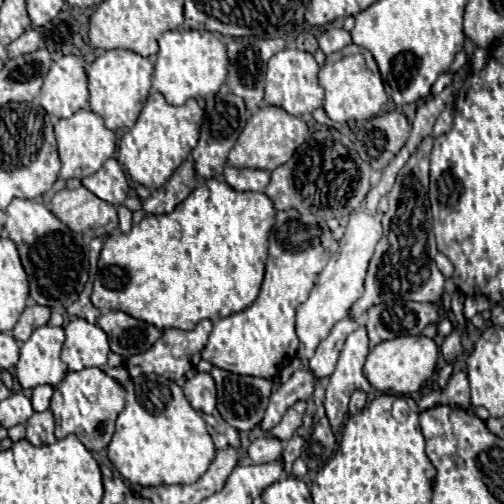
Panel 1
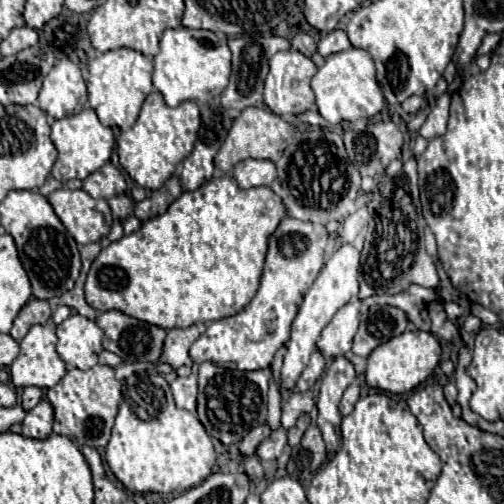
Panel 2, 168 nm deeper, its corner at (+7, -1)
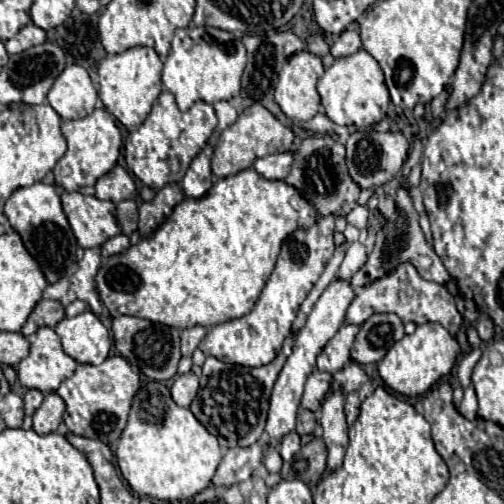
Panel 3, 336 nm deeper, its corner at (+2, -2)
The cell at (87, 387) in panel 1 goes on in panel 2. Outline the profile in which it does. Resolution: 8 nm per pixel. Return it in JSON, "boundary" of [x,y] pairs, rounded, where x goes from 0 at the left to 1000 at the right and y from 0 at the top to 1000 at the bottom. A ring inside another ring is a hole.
{"boundary":[[[185,726],[177,734],[137,730],[113,766],[97,770],[93,794],[109,813],[105,857],[133,865],[149,885],[212,885],[220,869],[224,833],[232,825],[232,806],[240,794],[240,762],[228,754],[224,730]]]}

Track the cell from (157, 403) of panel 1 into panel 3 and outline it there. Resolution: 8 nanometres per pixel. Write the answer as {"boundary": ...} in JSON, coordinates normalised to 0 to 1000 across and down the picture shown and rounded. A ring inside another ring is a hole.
{"boundary":[[[290,756],[266,788],[254,843],[230,891],[242,946],[274,982],[341,994],[373,990],[409,970],[440,911],[433,871],[369,808],[353,808],[325,760]]]}

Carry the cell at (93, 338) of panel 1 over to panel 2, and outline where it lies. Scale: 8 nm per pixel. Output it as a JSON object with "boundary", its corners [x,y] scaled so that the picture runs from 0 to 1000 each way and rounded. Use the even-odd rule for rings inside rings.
{"boundary":[[[141,623],[113,647],[113,671],[113,702],[121,714],[157,734],[185,730],[204,698],[200,651],[157,623]]]}

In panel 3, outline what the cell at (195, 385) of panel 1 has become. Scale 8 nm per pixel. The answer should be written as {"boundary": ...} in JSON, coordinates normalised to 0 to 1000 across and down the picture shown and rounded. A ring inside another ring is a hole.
{"boundary":[[[373,736],[373,740],[349,744],[337,780],[341,780],[341,792],[349,804],[373,808],[381,800],[381,792],[389,788],[395,770],[395,748],[389,748],[381,736]]]}

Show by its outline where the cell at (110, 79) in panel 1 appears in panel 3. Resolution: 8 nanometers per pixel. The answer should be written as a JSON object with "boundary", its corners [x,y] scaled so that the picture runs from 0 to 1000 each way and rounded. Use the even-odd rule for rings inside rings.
{"boundary":[[[262,93],[246,105],[214,109],[210,117],[202,117],[194,149],[198,149],[194,188],[210,208],[210,216],[254,256],[282,248],[302,216],[302,204],[321,185],[321,161],[317,161],[321,121],[313,105],[298,93]]]}

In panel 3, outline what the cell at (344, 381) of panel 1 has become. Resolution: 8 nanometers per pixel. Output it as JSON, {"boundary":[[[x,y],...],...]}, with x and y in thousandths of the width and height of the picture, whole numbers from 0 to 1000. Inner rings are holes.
{"boundary":[[[659,780],[639,804],[639,875],[651,891],[651,931],[675,931],[690,883],[690,843],[683,827],[683,784]]]}

